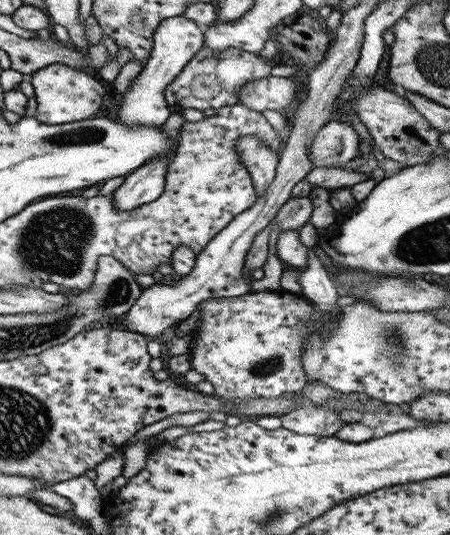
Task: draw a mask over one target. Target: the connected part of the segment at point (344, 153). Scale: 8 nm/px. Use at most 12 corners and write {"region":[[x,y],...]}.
{"region":[[328,121],[310,142],[314,167],[332,167],[358,153],[349,123]]}

